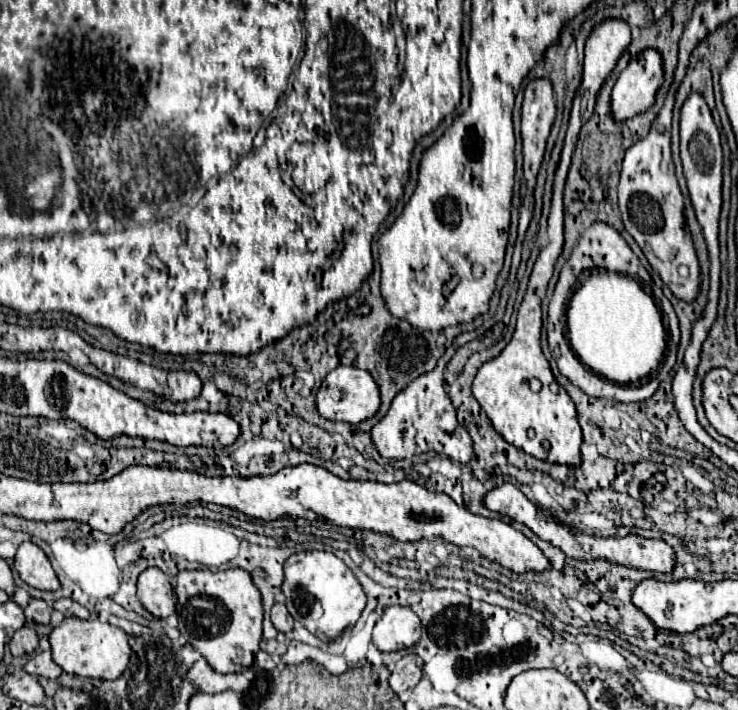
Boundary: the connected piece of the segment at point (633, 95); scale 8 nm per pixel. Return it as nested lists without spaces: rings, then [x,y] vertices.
[[[642,51],[636,59],[630,61],[630,65],[620,73],[612,87],[610,95],[610,113],[616,123],[624,123],[626,119],[648,111],[650,103],[654,103],[654,95],[658,87],[662,85],[662,59],[658,59],[658,51]]]

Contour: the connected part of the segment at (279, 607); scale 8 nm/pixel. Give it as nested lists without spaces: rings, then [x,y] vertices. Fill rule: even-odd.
[[[274,603],[274,607],[272,607],[272,623],[274,623],[274,627],[276,627],[278,631],[282,631],[282,633],[290,633],[290,631],[292,631],[294,619],[292,619],[292,615],[288,613],[288,609],[286,609],[284,603]]]

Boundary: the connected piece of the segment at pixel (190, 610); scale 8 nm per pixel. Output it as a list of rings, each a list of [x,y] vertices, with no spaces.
[[[246,569],[180,571],[176,579],[178,631],[218,673],[242,673],[254,663],[262,641],[262,595]]]

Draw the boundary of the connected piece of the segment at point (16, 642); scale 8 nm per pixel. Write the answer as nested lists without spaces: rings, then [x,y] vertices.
[[[32,625],[20,627],[14,633],[14,637],[12,637],[12,641],[10,641],[8,647],[10,647],[10,653],[14,657],[22,657],[22,655],[34,653],[34,649],[38,647],[38,633],[36,633],[36,629]]]

